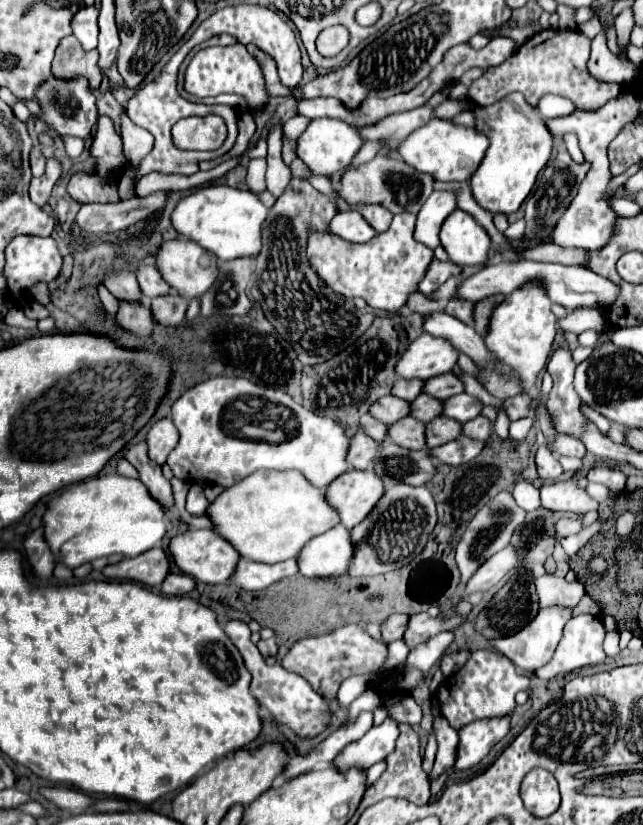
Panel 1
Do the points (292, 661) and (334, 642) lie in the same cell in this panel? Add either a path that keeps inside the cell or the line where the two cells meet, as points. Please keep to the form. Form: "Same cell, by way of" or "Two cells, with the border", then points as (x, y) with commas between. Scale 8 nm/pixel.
Same cell, by way of (314, 658)

